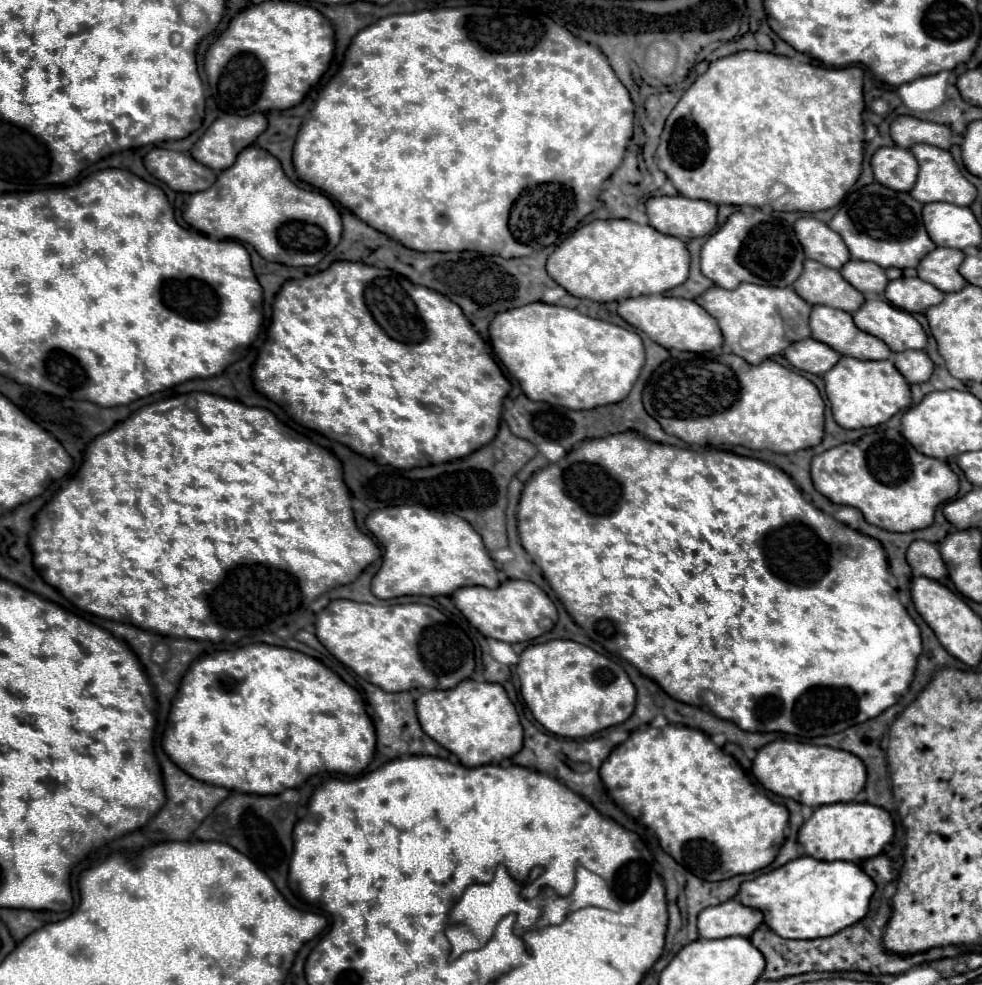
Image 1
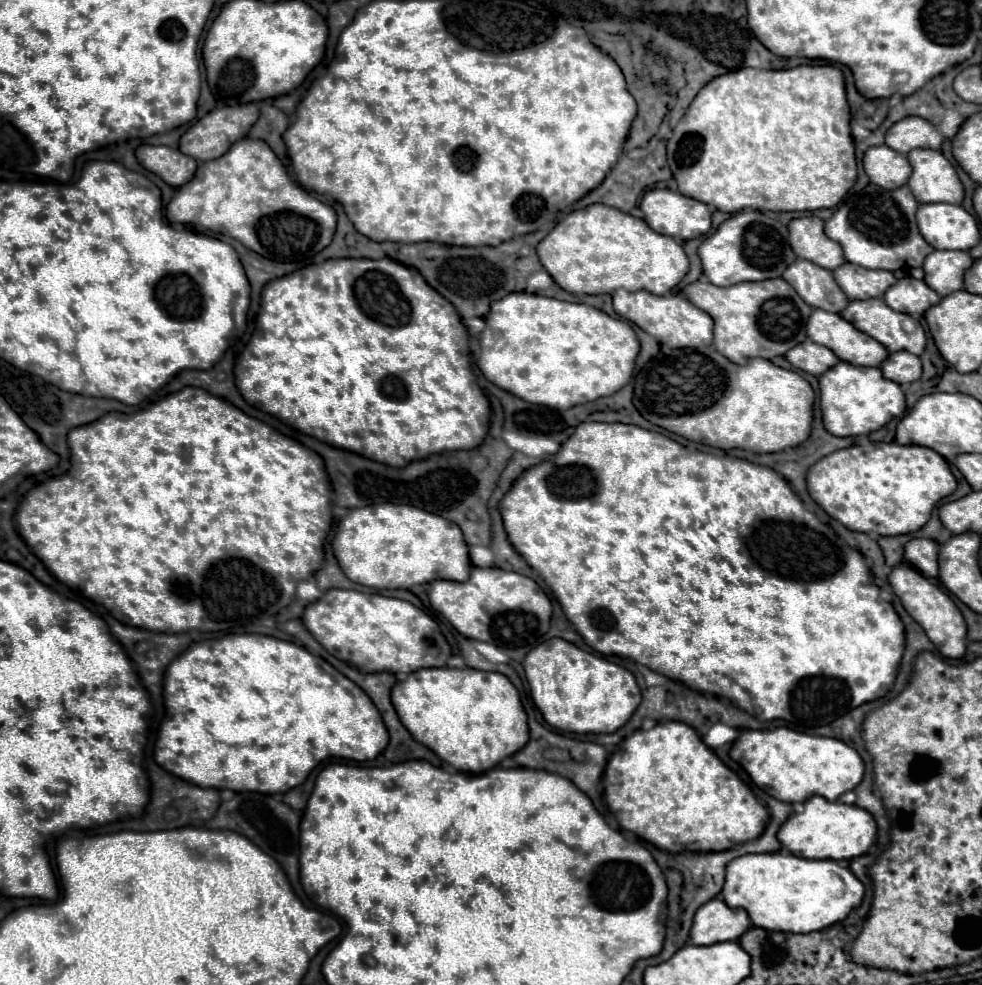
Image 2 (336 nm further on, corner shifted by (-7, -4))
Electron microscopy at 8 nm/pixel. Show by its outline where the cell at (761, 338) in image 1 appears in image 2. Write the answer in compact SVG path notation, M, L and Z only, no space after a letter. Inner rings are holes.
M700 279L690 283L684 289L684 295L692 305L706 311L714 319L714 347L732 363L746 365L746 361L754 357L772 359L806 341L806 323L812 307L806 305L784 279L738 283L732 287L718 287Z

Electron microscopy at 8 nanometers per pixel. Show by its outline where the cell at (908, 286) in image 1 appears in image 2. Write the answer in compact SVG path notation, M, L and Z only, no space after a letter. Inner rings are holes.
M904 277L886 291L884 301L898 313L922 317L930 307L938 305L940 295L934 293L924 281L918 281L914 277Z

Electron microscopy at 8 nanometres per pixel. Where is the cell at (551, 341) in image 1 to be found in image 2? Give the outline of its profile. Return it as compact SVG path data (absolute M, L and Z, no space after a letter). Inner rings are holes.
M510 293L492 303L484 321L486 329L480 337L478 359L478 367L484 377L528 403L546 405L560 411L620 391L624 385L628 385L634 371L634 361L640 353L640 341L626 321L612 319L604 311L582 303L566 303L530 293Z

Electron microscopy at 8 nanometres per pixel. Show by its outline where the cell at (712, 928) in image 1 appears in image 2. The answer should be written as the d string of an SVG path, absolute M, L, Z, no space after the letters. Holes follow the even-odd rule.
M712 899L696 911L690 939L694 945L738 941L750 927L752 923L746 909L730 909L724 901Z

